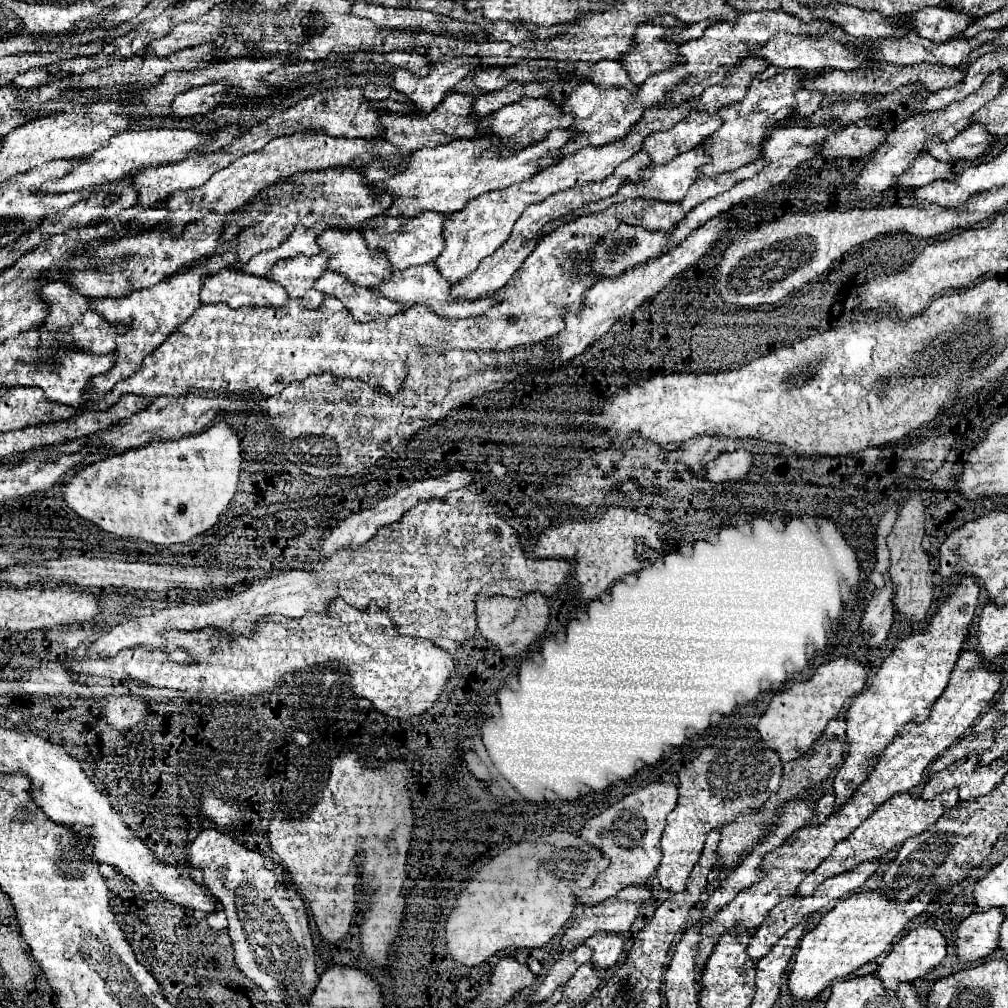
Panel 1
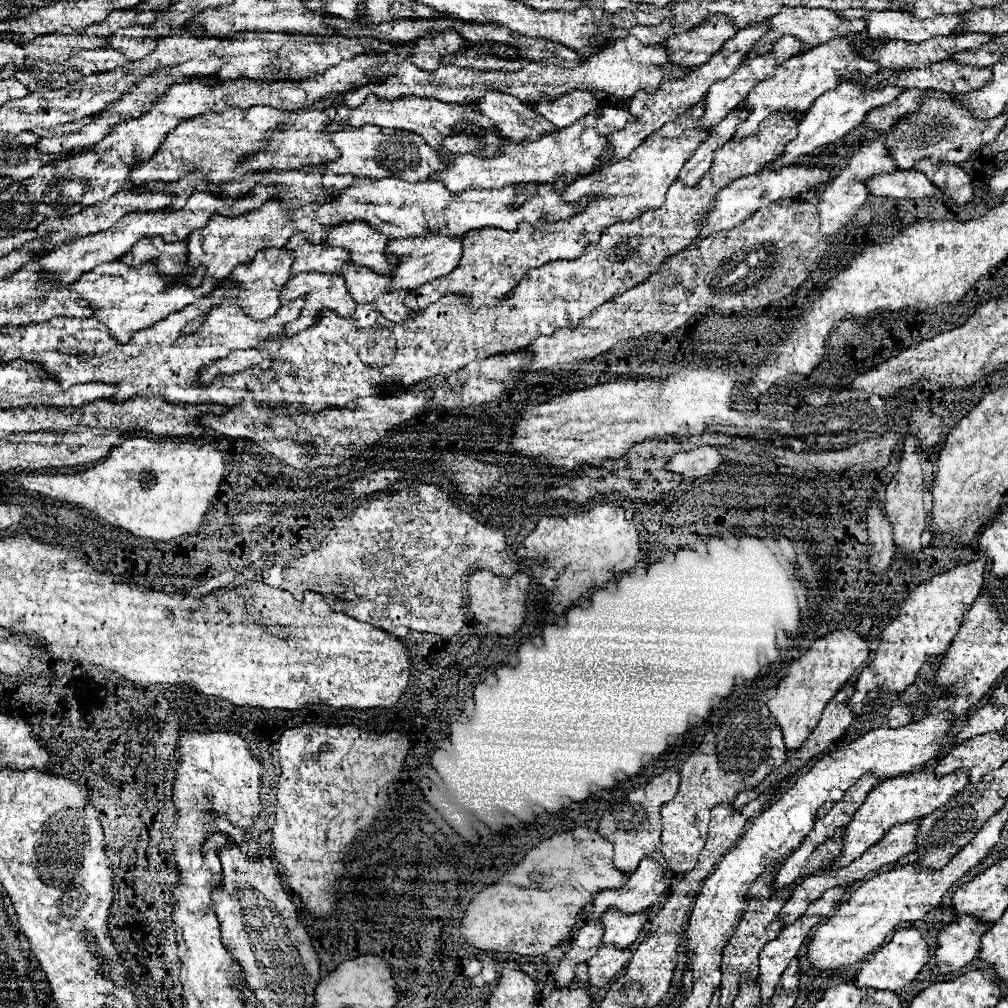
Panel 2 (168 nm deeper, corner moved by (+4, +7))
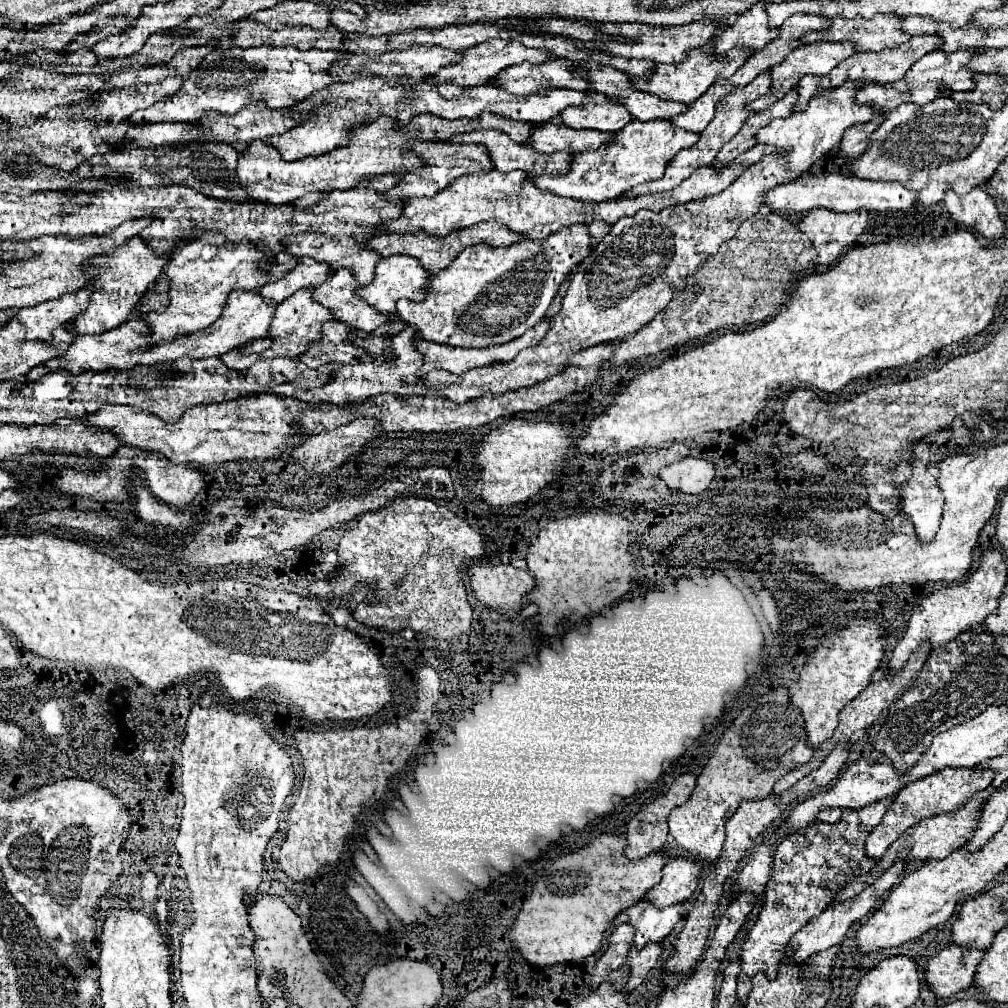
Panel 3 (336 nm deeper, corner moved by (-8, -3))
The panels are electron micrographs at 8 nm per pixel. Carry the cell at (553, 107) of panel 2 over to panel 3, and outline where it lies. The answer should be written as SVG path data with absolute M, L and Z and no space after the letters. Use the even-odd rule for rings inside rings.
M592 92L592 98L588 98L584 106L568 106L568 110L560 114L562 124L602 132L622 130L632 120L632 114L628 114L620 102L600 102L600 98L604 98L604 94Z

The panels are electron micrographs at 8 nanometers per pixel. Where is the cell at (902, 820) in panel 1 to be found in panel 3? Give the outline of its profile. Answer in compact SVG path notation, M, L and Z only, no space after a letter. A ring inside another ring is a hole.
M948 768L948 770L938 770L936 774L922 778L920 782L910 782L908 786L904 786L904 790L900 790L900 794L896 796L894 804L890 806L890 810L886 812L882 822L866 838L866 854L870 854L870 858L874 858L874 860L880 860L882 854L888 850L888 846L894 840L898 840L902 836L902 832L906 832L910 826L918 824L920 820L924 820L928 816L952 812L952 810L960 808L968 800L968 796L988 788L992 784L992 780L994 780L994 772L988 768L986 770Z

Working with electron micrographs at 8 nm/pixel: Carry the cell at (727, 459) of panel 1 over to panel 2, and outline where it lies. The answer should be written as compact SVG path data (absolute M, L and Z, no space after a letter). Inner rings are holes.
M700 446L692 452L680 452L676 456L670 458L668 462L668 470L682 474L682 476L706 476L706 474L714 474L716 468L722 464L722 454L718 446Z

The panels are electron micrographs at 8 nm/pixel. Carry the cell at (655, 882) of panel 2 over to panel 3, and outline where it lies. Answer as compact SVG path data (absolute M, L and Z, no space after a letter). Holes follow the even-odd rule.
M672 858L662 870L660 884L656 884L644 896L644 900L652 902L658 908L686 902L698 888L700 874L702 874L702 862L690 858Z

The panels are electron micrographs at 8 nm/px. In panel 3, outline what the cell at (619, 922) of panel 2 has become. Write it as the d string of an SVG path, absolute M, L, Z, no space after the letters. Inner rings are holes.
M640 900L632 908L628 908L626 914L630 916L630 924L636 930L634 946L642 948L642 946L646 946L646 942L650 942L650 940L660 942L672 932L676 922L682 918L682 904L660 910L660 908L652 906L650 902Z

